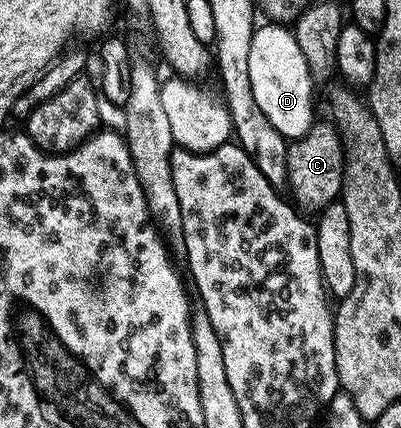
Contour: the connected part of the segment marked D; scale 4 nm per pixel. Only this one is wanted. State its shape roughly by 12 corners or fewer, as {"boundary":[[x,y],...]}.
{"boundary":[[255,29],[253,98],[292,142],[316,120],[314,78],[293,31]]}

